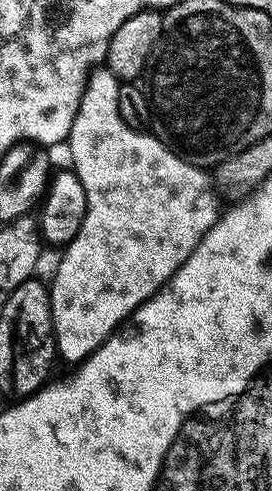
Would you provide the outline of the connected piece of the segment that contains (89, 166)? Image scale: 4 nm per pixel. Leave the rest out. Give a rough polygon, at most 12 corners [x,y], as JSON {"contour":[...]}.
{"contour":[[98,68],[72,120],[80,232],[49,279],[81,364],[217,224],[220,194],[120,116]]}

